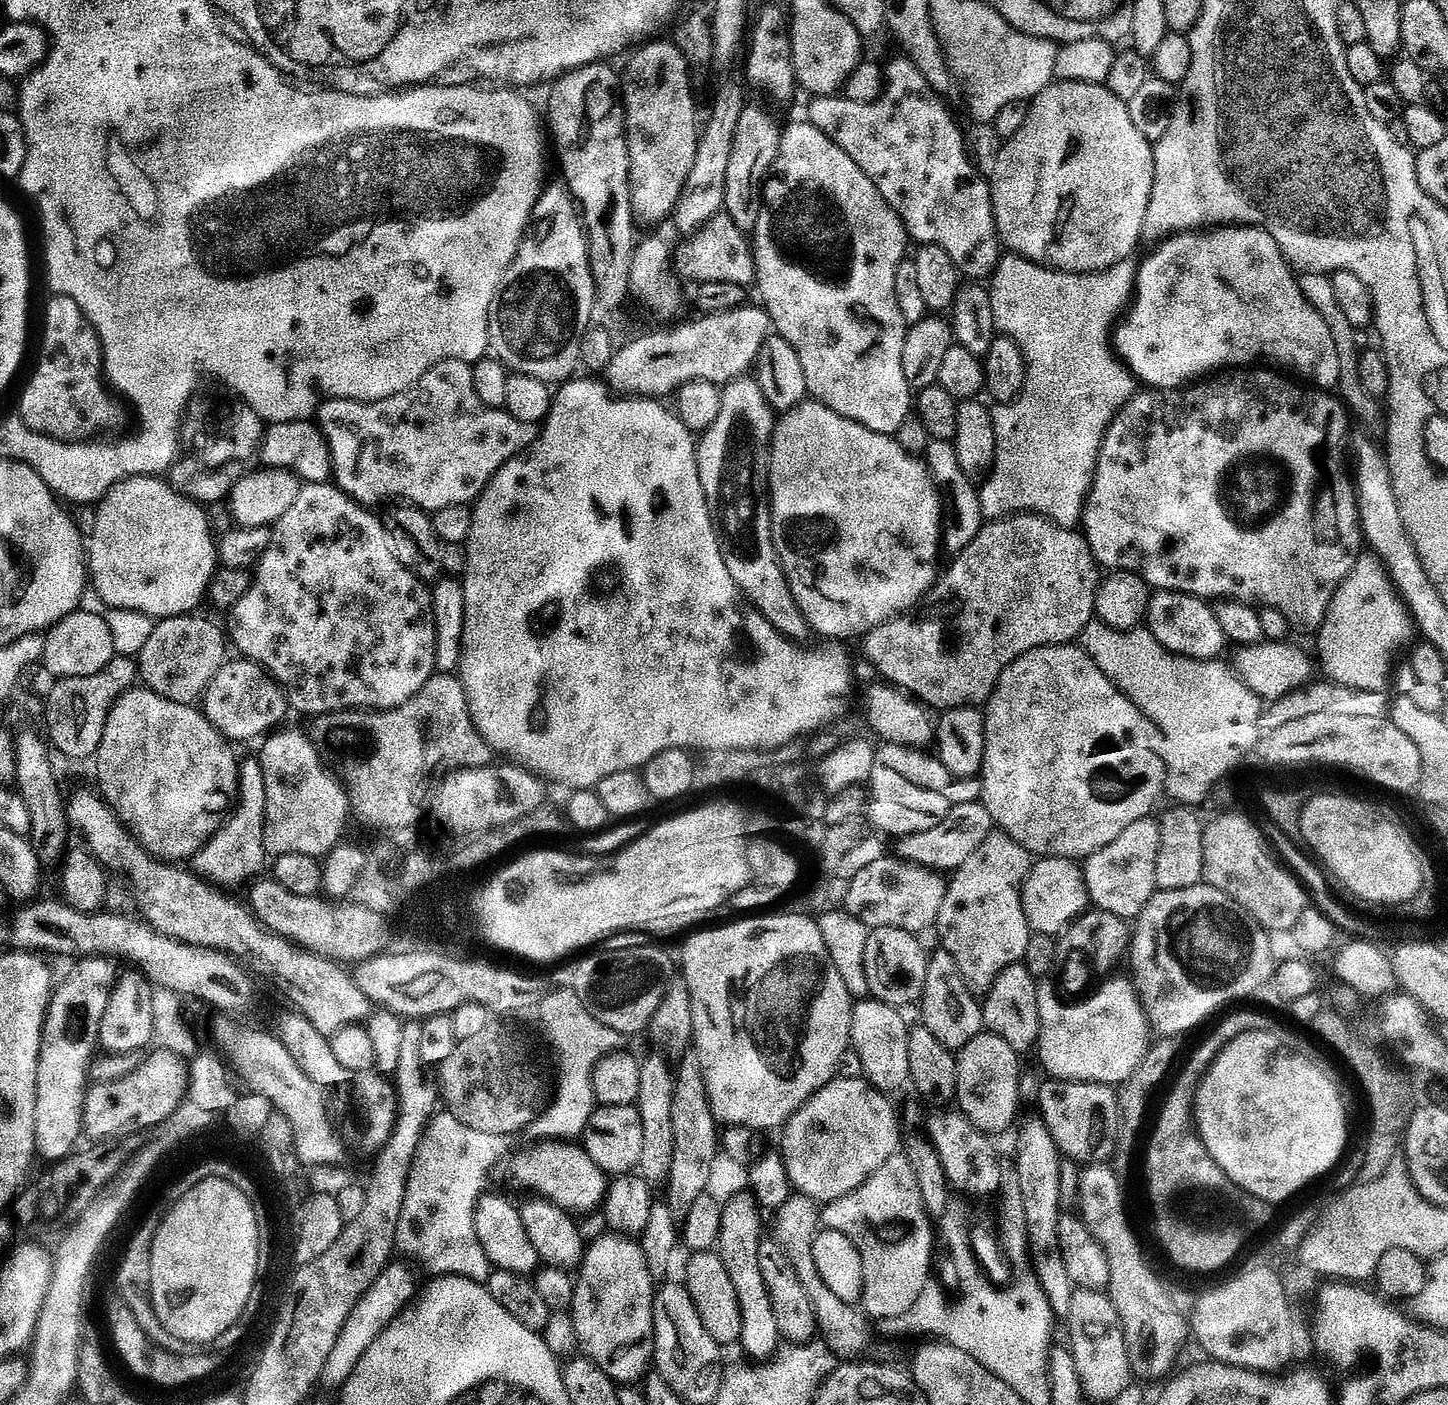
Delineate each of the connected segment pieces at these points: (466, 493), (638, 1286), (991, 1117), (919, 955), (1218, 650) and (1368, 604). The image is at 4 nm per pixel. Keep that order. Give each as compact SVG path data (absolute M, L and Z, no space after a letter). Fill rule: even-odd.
M443 360L434 365L414 386L410 386L406 390L402 390L402 394L394 394L390 398L382 398L374 402L325 399L318 409L318 423L332 455L332 474L336 487L365 506L376 506L372 504L380 504L383 500L400 500L396 502L403 502L413 508L420 508L426 513L435 514L450 506L475 505L486 490L488 481L494 478L494 474L498 470L502 470L502 466L506 466L506 462L510 462L515 456L521 456L523 452L528 451L528 447L536 441L537 433L532 430L525 431L526 426L515 420L507 410L487 408L478 396L477 387L474 386L474 372L473 365L465 360ZM524 431L528 433L521 440L516 440L519 438L520 432Z
M607 1235L587 1245L576 1292L571 1293L570 1315L579 1351L602 1369L613 1385L636 1386L649 1375L656 1351L653 1273L635 1239Z
M981 1034L961 1048L956 1062L956 1099L959 1111L989 1138L1013 1127L1020 1108L1021 1057L1002 1038Z
M873 928L866 942L866 978L871 999L882 1002L890 1008L905 1010L925 999L930 971L930 956L920 945L915 931L907 928Z
M1157 591L1148 603L1148 619L1146 621L1148 631L1162 642L1162 646L1171 652L1173 656L1184 656L1188 660L1215 660L1219 661L1224 652L1226 637L1222 626L1218 624L1218 618L1213 605L1199 596L1188 596L1184 592L1161 592Z
M1364 554L1352 567L1352 572L1340 583L1328 607L1324 625L1318 629L1320 636L1320 664L1329 681L1341 688L1354 688L1357 692L1387 693L1394 675L1392 651L1400 648L1412 636L1413 613L1400 598L1395 584L1388 576L1388 569L1372 554Z

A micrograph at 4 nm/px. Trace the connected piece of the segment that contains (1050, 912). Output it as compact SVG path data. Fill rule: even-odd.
M1057 856L1037 859L1031 865L1028 878L1022 885L1022 891L1028 925L1037 936L1053 938L1060 936L1090 908L1084 870L1075 860L1063 860Z

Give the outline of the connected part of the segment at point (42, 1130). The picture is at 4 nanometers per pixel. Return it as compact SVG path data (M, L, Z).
M103 955L84 956L75 959L64 980L53 989L43 1024L42 1046L39 1048L38 1082L35 1098L35 1146L43 1160L62 1160L73 1150L76 1140L84 1134L85 1102L90 1095L88 1078L92 1068L92 1056L99 1047L100 1024L106 1012L108 1000L120 978L120 969Z

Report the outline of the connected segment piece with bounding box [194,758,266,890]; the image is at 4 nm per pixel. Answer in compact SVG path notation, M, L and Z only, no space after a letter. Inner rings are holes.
M259 759L243 761L240 764L240 786L238 799L234 804L232 832L236 837L231 840L224 830L216 833L205 843L194 857L195 871L205 880L224 890L236 888L243 880L251 881L256 871L264 864L264 819L266 818L266 774ZM249 835L249 836L248 836ZM240 836L248 836L243 840Z

